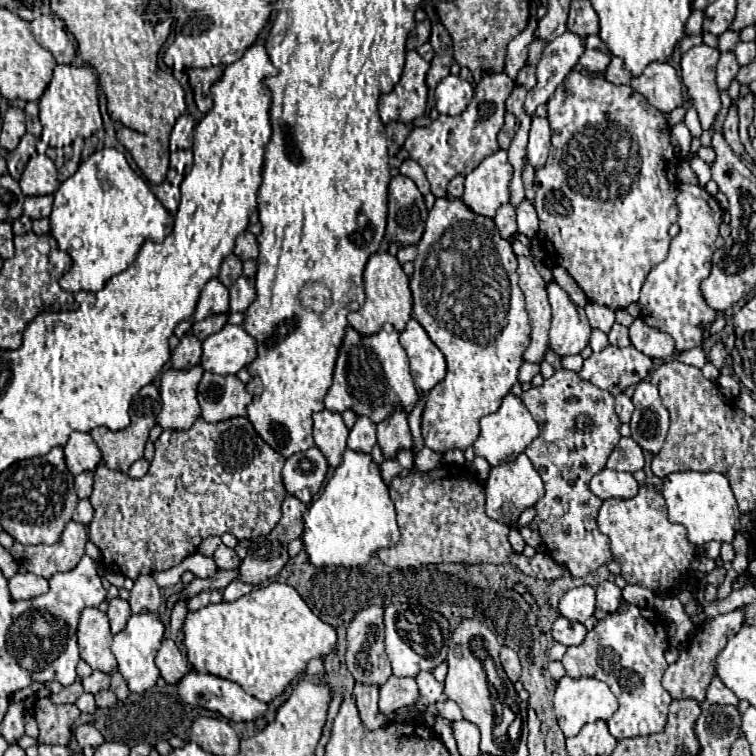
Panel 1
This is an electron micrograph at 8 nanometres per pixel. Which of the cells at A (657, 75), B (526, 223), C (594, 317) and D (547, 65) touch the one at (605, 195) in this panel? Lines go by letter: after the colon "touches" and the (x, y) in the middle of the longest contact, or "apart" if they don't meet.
A: touches (646, 99)
B: touches (537, 220)
C: touches (602, 305)
D: touches (560, 83)

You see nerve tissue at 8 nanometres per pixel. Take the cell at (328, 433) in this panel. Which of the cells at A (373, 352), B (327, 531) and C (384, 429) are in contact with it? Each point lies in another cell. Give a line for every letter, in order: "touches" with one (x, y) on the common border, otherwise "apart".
A: touches (332, 411)
B: touches (341, 459)
C: apart

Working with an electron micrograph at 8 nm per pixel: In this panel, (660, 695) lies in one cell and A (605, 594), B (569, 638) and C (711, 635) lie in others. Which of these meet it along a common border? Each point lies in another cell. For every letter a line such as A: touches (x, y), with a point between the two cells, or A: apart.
A: touches (616, 608)
B: touches (580, 642)
C: touches (664, 686)

